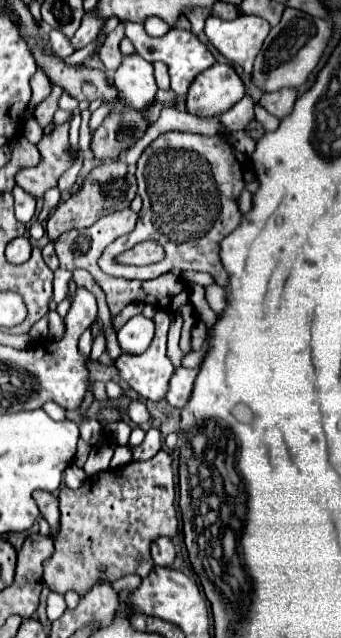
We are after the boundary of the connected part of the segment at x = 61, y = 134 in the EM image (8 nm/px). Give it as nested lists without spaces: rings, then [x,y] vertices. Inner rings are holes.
[[[70,123],[56,125],[50,135],[44,135],[38,143],[38,151],[42,155],[40,163],[34,168],[23,168],[16,175],[16,183],[36,199],[42,199],[48,187],[58,183],[58,177],[72,165],[68,163],[68,129]]]

